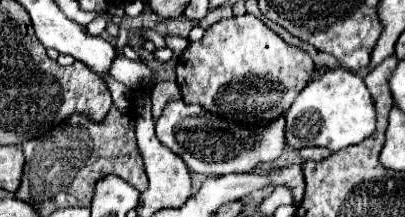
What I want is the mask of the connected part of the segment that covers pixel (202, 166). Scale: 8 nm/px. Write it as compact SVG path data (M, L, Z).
M183 100L169 102L159 122L155 124L161 144L179 154L185 164L205 176L221 176L229 172L251 172L263 162L273 162L285 148L285 120L283 116L271 124L263 124L255 134L239 134L239 124L203 112L203 108L183 104Z

